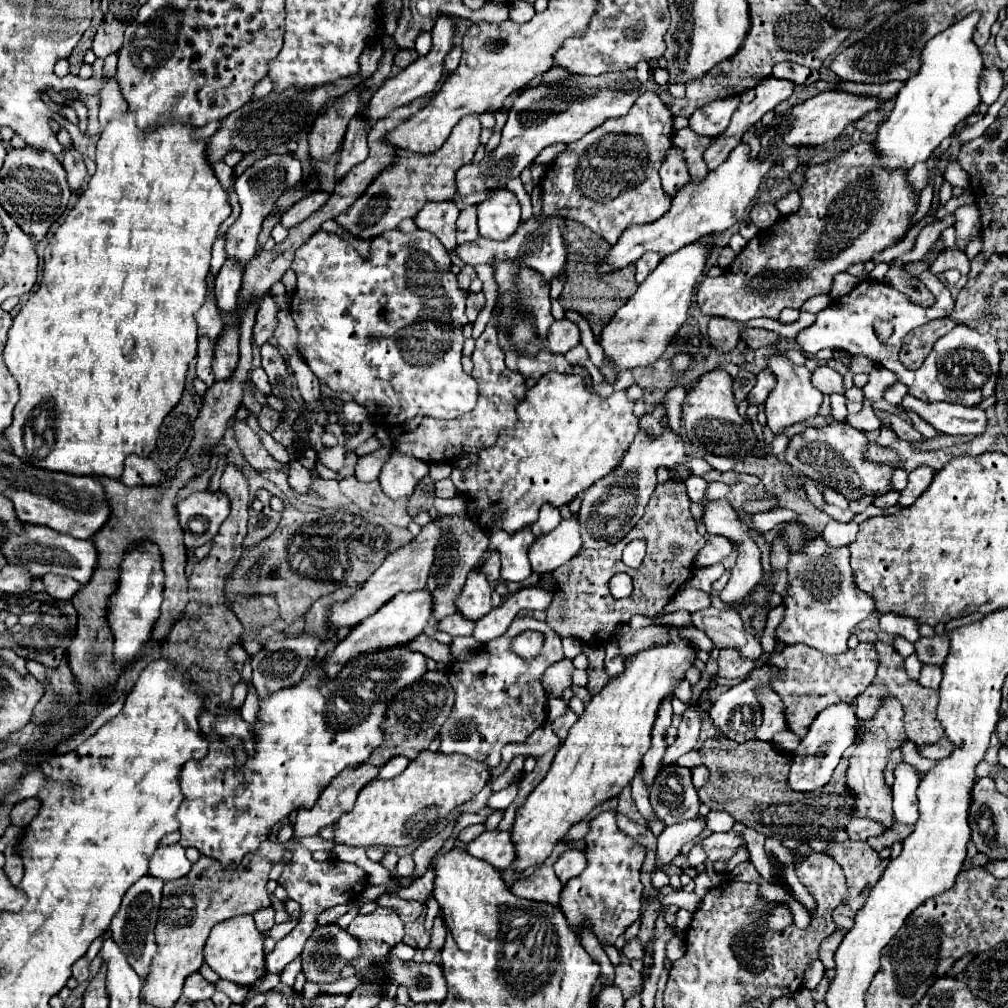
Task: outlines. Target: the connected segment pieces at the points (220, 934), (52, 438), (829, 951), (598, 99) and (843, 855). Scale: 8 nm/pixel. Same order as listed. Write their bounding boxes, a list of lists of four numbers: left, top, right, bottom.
[[206,916,266,986],[4,112,232,478],[820,930,844,968],[456,62,648,194],[826,840,886,934]]

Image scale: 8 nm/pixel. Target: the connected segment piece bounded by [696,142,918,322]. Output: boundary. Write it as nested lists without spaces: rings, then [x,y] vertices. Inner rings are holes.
[[[868,142],[852,146],[842,156],[826,164],[808,168],[804,178],[804,184],[798,188],[802,198],[800,210],[778,218],[768,230],[758,232],[722,276],[706,276],[698,284],[696,302],[702,314],[730,318],[736,322],[748,322],[754,318],[778,320],[784,308],[800,308],[808,298],[830,292],[836,272],[846,270],[854,262],[864,264],[872,258],[872,254],[892,246],[900,236],[904,236],[910,216],[918,210],[918,196],[908,186],[906,174],[884,174],[884,170],[876,166],[876,156],[872,144]]]

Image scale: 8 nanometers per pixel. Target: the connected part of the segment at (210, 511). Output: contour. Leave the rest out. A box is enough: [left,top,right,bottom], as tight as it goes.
[176,492,228,550]

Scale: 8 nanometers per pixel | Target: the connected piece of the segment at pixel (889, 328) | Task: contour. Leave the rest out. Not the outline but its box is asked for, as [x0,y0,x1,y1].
[874,322,893,342]

